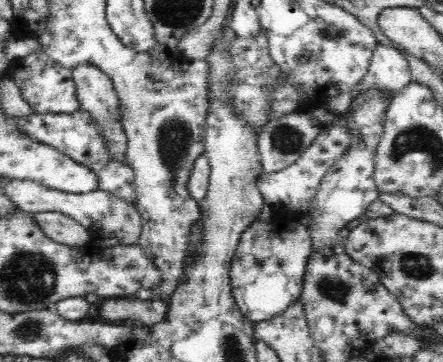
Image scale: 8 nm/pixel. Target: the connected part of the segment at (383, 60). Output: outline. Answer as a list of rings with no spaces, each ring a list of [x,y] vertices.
[[[379,43],[373,51],[364,79],[354,87],[351,93],[361,98],[368,90],[376,88],[392,97],[411,81],[410,64],[406,56],[390,44]]]

